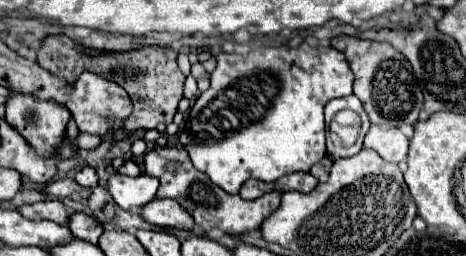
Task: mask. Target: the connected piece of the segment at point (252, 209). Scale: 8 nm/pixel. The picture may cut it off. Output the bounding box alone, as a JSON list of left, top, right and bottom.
[145,148,281,234]

